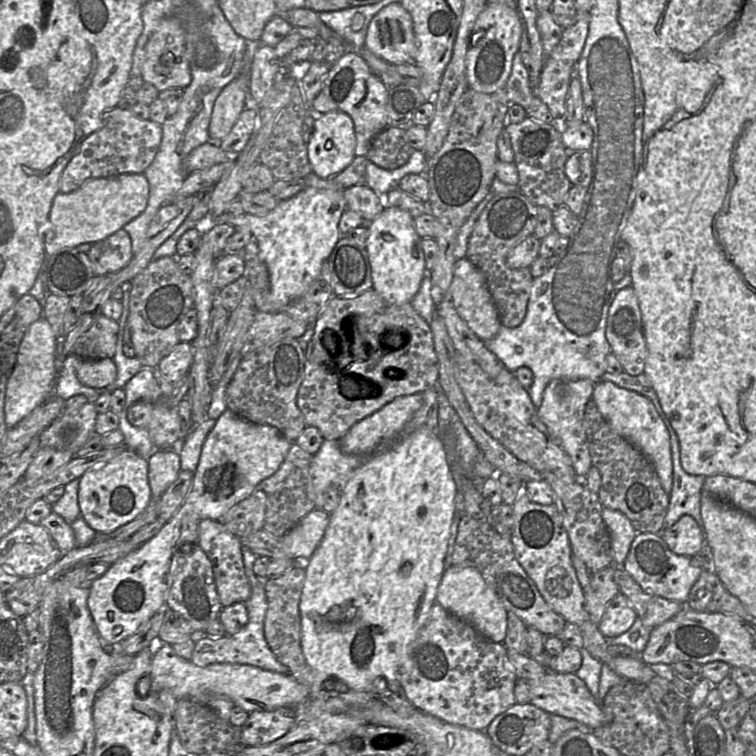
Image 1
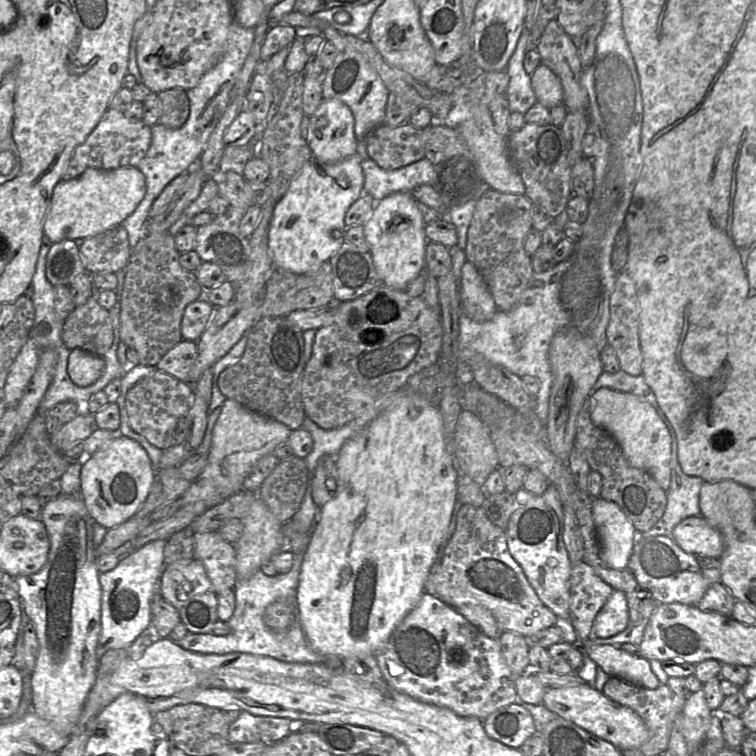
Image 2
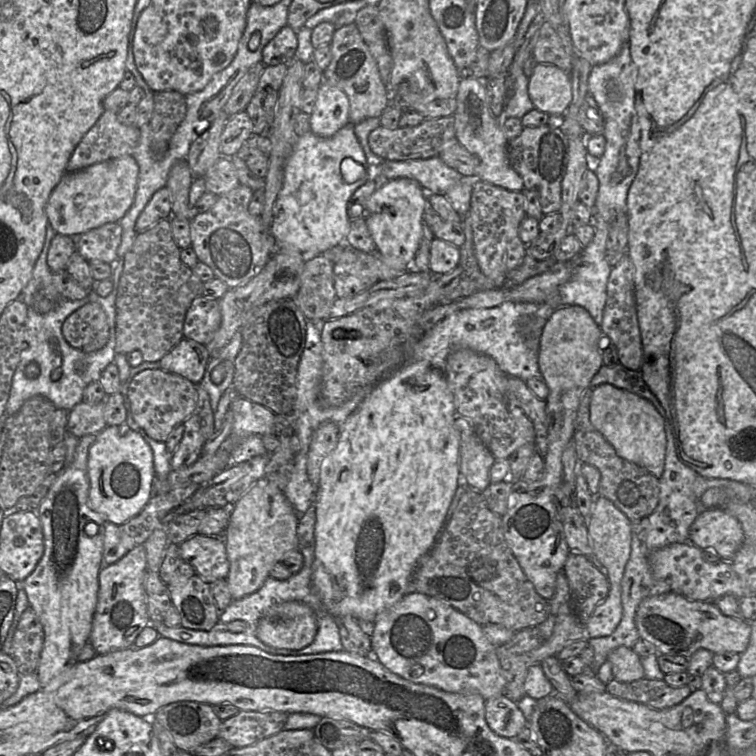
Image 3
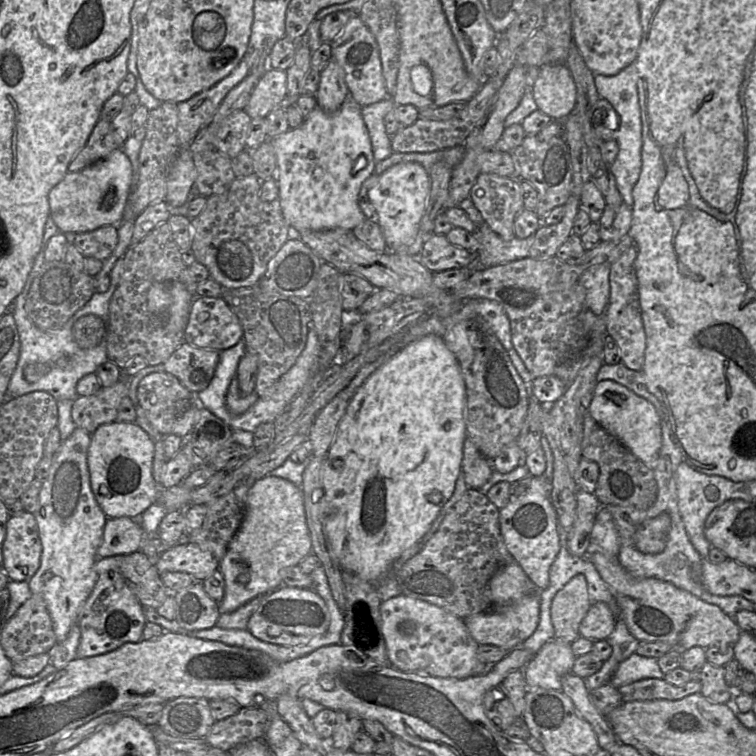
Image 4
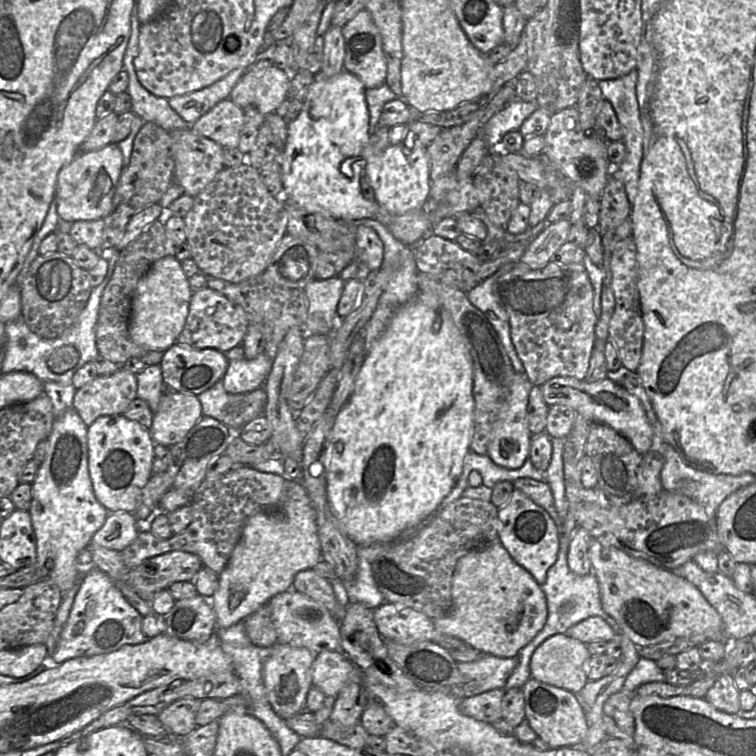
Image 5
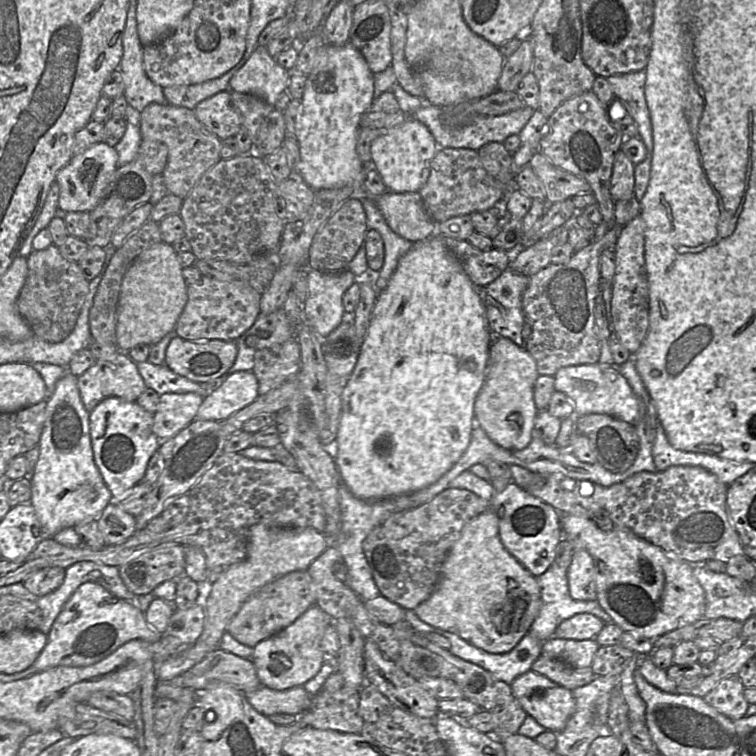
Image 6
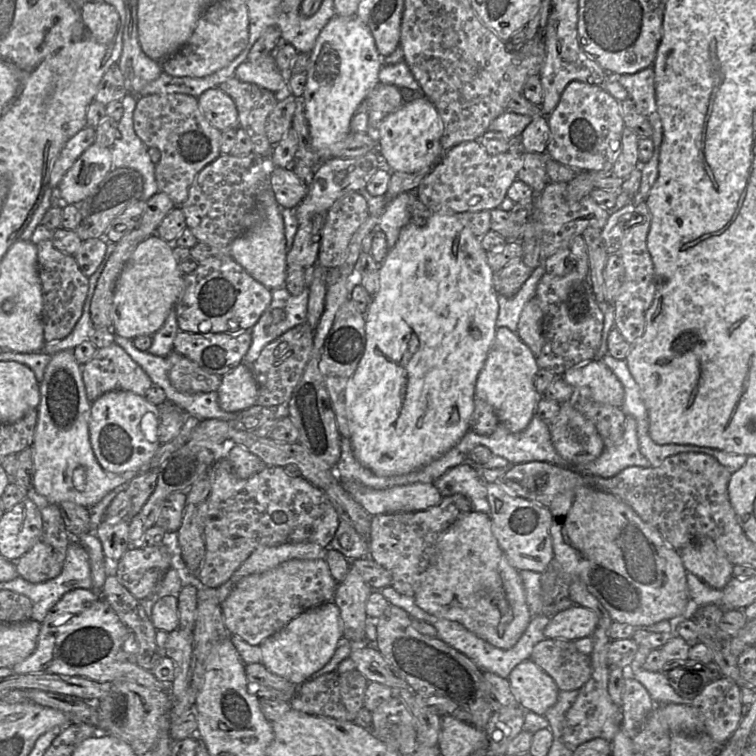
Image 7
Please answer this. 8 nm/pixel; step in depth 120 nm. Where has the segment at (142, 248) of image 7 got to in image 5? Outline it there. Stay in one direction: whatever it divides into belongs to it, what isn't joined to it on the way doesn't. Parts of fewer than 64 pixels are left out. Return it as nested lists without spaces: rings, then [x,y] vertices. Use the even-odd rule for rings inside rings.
[[[175,256],[155,261],[138,281],[132,301],[128,326],[131,340],[139,346],[165,352],[177,342],[189,311],[192,292],[181,262]]]

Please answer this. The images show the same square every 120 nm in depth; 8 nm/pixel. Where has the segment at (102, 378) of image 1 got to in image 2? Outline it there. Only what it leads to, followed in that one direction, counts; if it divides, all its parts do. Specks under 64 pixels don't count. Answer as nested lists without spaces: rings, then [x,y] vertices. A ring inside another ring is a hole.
[[[75,348],[68,358],[68,375],[79,387],[87,387],[95,383],[104,373],[103,357]]]

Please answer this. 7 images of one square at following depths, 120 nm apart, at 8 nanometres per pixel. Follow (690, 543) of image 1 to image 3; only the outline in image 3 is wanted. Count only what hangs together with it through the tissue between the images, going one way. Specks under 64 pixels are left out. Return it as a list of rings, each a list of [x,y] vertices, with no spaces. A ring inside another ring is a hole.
[[[724,508],[702,509],[689,531],[689,543],[715,552],[723,561],[732,561],[743,540],[741,523]]]

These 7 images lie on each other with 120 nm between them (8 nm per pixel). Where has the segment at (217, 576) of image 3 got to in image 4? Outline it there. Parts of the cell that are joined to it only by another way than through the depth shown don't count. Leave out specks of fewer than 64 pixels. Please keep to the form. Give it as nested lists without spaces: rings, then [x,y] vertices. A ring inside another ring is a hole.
[[[178,543],[163,552],[155,563],[159,574],[186,572],[195,581],[203,581],[219,568],[220,561],[195,543]]]

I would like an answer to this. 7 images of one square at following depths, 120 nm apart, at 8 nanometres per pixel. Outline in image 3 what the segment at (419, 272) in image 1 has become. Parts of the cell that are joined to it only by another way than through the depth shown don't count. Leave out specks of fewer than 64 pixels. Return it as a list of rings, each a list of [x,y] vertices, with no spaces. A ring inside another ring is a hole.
[[[397,178],[381,184],[367,200],[367,227],[384,261],[397,270],[409,270],[422,236],[428,193],[412,179]]]

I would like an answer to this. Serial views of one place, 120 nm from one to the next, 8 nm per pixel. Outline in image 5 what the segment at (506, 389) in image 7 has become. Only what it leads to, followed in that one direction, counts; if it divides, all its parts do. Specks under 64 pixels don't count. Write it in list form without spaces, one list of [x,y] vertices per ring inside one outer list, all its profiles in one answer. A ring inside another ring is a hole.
[[[525,372],[514,373],[509,392],[501,406],[498,417],[493,424],[491,439],[488,444],[487,454],[498,466],[516,469],[523,465],[529,457],[530,433],[527,422],[527,405],[529,393],[533,384],[527,378]]]

